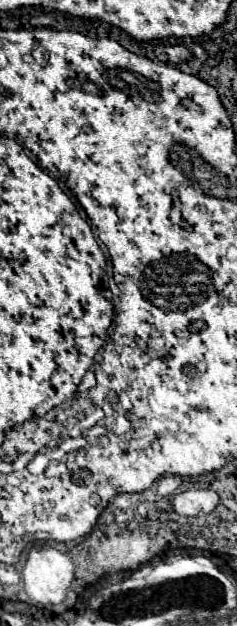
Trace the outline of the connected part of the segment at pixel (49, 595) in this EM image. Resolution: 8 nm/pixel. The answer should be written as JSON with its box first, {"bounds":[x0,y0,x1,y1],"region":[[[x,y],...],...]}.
{"bounds":[22,546,74,604],"region":[[[52,546],[32,548],[22,570],[24,590],[38,604],[60,604],[74,580],[72,560]]]}

